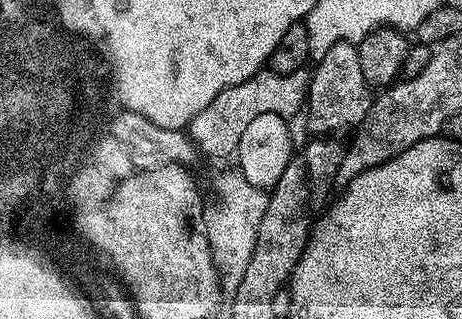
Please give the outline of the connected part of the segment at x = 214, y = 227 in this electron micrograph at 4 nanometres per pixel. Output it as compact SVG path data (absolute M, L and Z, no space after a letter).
M240 171L225 172L217 180L217 208L208 213L207 231L209 245L213 251L213 261L221 278L222 289L231 294L243 282L243 270L247 270L247 262L251 262L251 254L255 250L255 234L259 230L259 222L263 218L263 210L267 210L269 192L264 188L251 186Z

